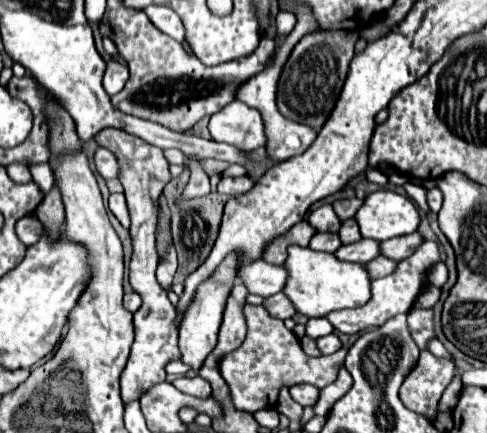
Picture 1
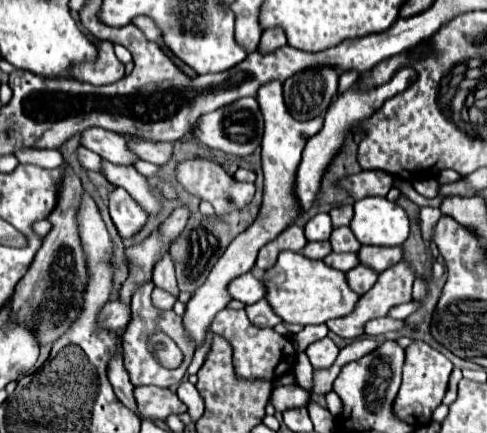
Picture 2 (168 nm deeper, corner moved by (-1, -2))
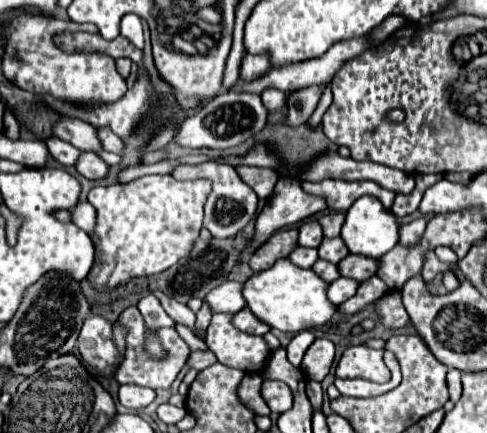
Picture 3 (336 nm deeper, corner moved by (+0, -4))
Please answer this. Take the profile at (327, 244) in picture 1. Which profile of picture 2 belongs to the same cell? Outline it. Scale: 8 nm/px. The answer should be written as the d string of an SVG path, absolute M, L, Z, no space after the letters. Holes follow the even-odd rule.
M308 242L304 248L304 256L314 258L314 260L322 260L330 254L330 242Z

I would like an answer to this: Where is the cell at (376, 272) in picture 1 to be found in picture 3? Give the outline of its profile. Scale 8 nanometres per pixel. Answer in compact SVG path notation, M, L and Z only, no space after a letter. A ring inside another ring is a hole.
M337 278L335 282L329 284L329 300L335 306L341 306L345 300L349 300L351 296L355 296L359 282L351 280L351 278Z

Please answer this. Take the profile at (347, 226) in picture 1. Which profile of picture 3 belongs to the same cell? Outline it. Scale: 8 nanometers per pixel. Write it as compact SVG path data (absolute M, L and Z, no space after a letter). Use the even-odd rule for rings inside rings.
M325 238L325 240L319 244L317 252L319 252L319 258L321 258L321 260L333 262L333 264L337 264L339 260L343 260L343 258L349 254L349 250L345 248L345 242L343 242L341 238Z

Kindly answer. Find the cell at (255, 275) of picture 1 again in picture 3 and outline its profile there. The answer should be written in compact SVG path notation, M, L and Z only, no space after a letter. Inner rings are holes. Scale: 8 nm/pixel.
M227 280L227 282L223 282L221 286L217 286L209 292L205 296L205 302L209 304L213 314L217 314L217 312L235 314L241 308L245 308L245 298L241 294L241 288L243 288L243 284Z

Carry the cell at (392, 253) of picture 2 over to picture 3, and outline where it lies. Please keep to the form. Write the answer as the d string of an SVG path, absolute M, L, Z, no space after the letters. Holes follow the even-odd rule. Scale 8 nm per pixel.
M355 254L345 256L345 258L337 264L341 276L353 278L353 280L357 280L357 282L363 282L363 280L367 280L369 276L373 276L373 274L377 272L377 266L379 266L377 260L365 258L365 256L355 256Z

